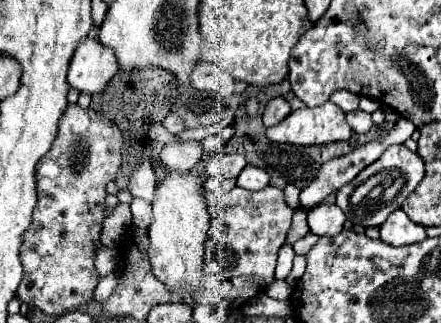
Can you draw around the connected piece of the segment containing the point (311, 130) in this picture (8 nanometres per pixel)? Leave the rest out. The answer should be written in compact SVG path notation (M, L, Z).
M327 102L317 108L293 110L277 126L267 128L267 138L289 144L329 144L349 140L353 130L345 122L345 112L337 104Z

